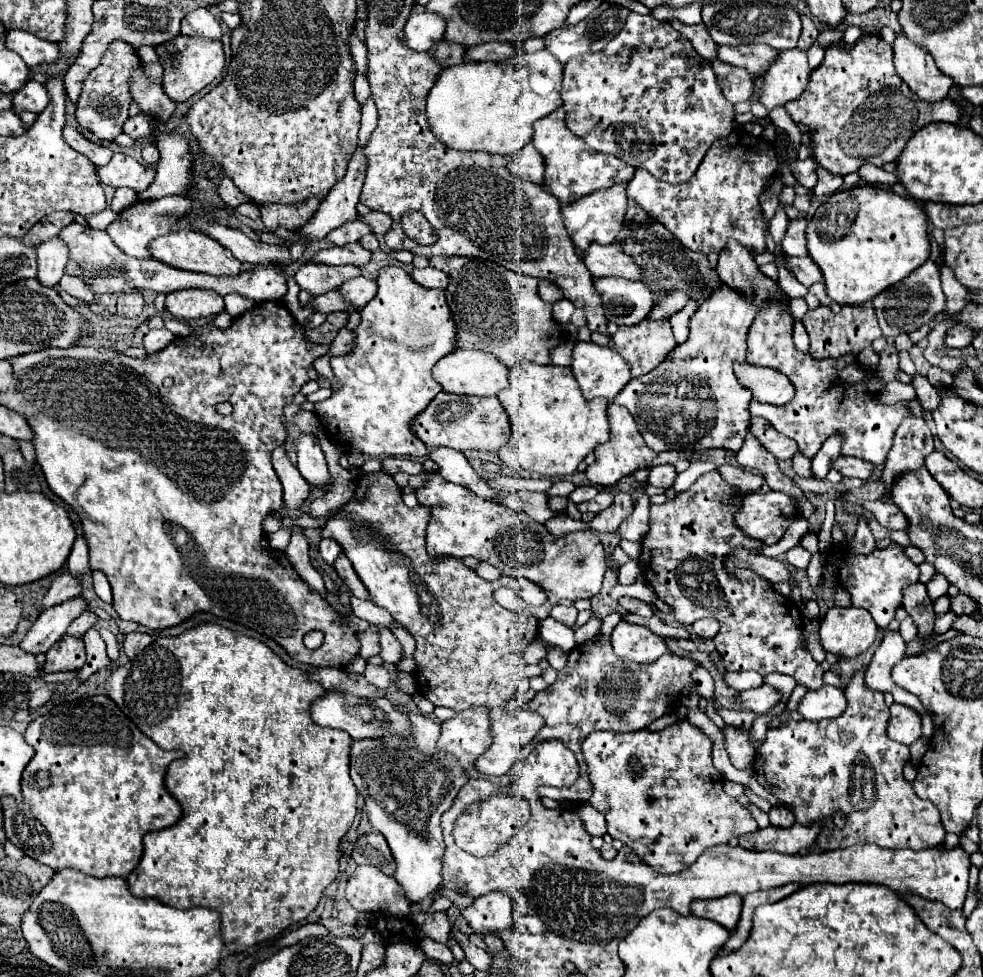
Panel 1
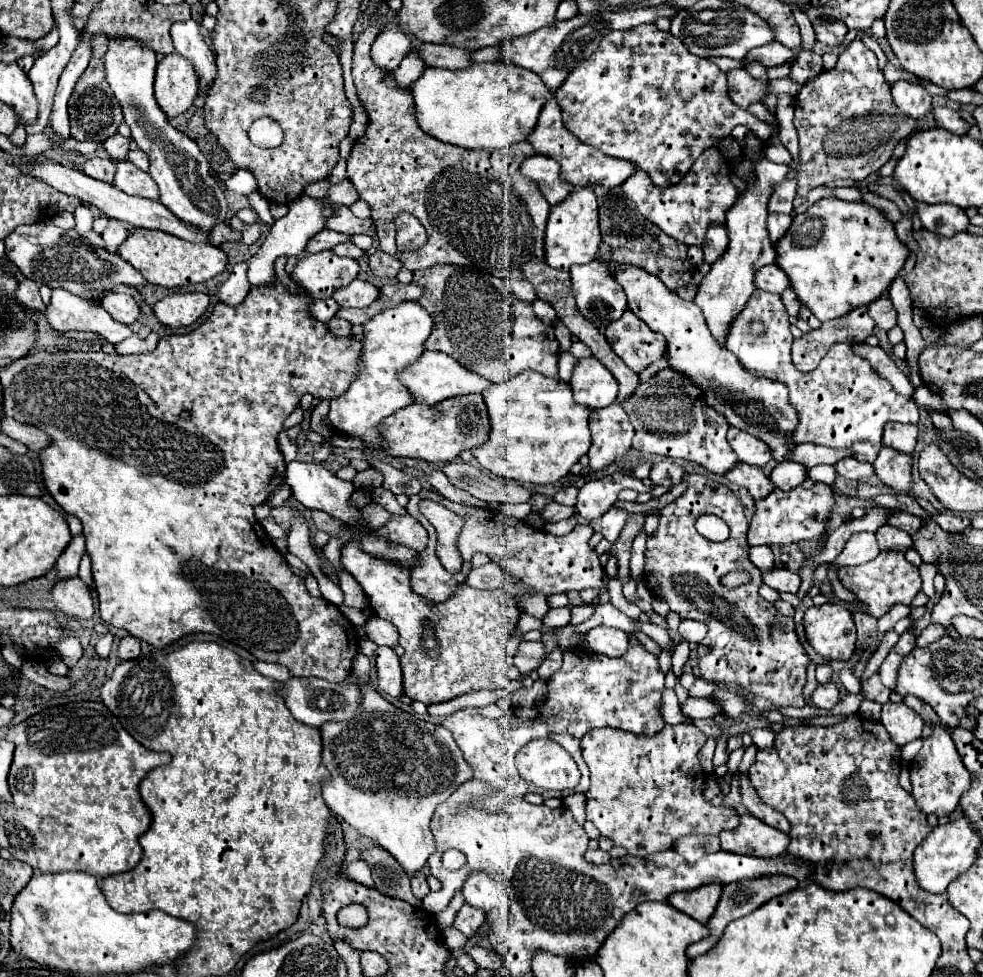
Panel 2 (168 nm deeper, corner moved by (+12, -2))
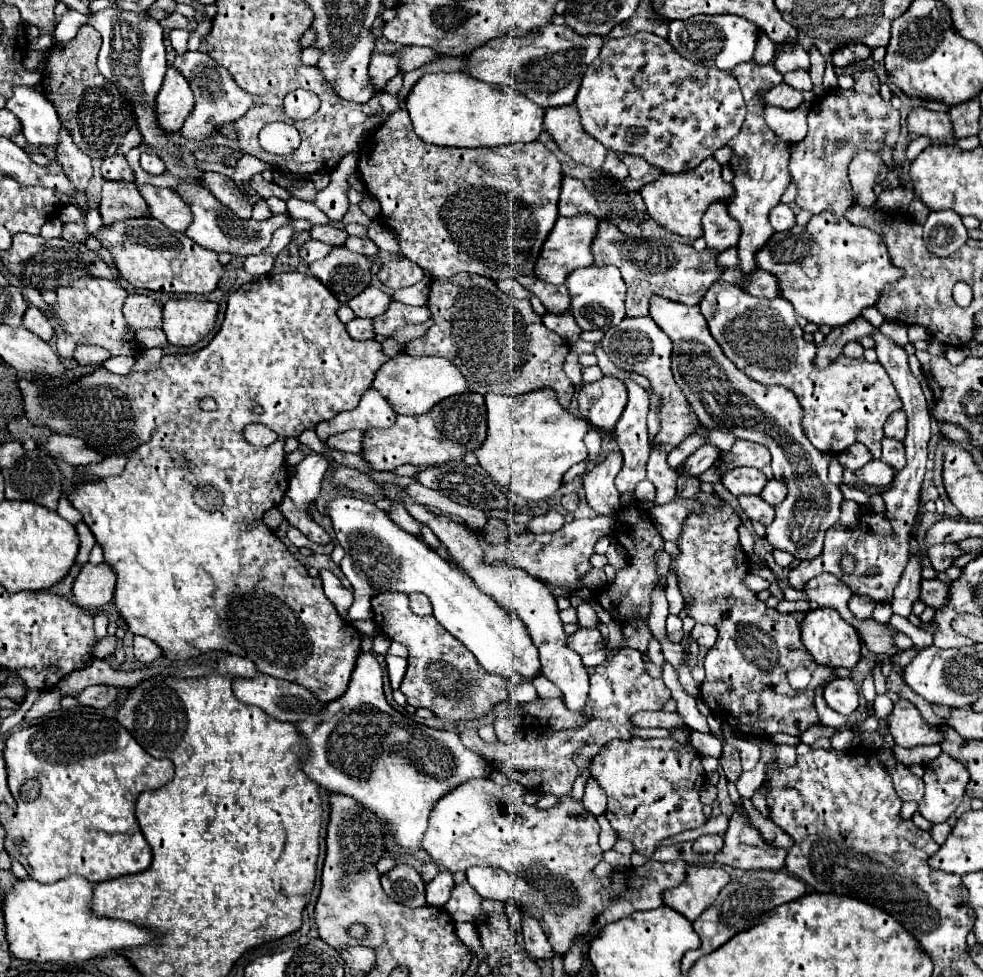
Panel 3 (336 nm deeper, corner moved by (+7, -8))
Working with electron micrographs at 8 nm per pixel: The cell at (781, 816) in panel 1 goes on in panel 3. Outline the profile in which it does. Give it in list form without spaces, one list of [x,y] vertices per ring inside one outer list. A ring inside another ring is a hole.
[[[743,800],[743,806],[745,806],[745,810],[747,810],[751,822],[755,824],[755,828],[765,836],[765,840],[767,840],[769,844],[773,844],[773,846],[777,846],[777,848],[783,848],[783,850],[789,850],[789,848],[793,846],[791,836],[789,836],[785,830],[781,830],[777,824],[773,824],[769,818],[765,818],[765,816],[753,806],[751,800]]]

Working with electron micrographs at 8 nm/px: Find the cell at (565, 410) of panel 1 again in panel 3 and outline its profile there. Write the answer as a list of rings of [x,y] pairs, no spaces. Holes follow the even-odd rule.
[[[537,388],[521,396],[487,394],[485,404],[487,440],[475,450],[475,456],[483,470],[509,492],[529,500],[543,500],[561,488],[563,474],[573,464],[587,460],[583,438],[589,424],[563,408],[551,388]]]

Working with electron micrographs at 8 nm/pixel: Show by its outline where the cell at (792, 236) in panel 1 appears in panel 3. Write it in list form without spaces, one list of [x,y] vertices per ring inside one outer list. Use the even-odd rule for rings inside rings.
[[[777,204],[777,208],[773,208],[769,216],[769,222],[775,228],[775,232],[785,232],[787,228],[795,226],[795,214],[787,204]]]

